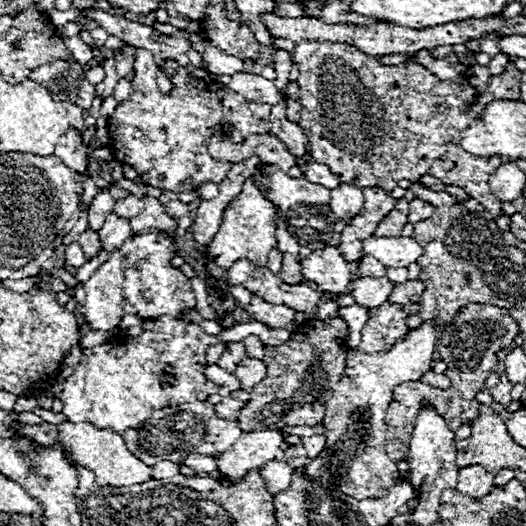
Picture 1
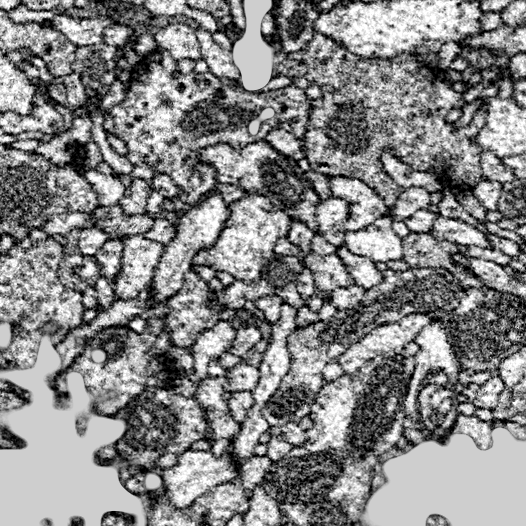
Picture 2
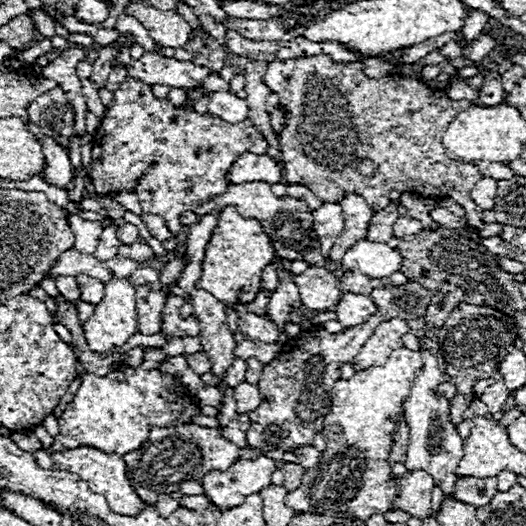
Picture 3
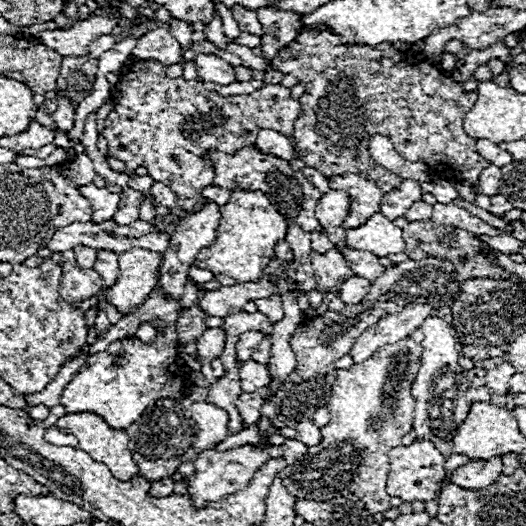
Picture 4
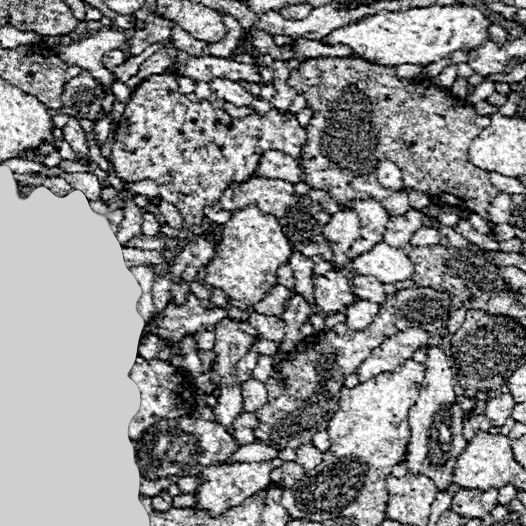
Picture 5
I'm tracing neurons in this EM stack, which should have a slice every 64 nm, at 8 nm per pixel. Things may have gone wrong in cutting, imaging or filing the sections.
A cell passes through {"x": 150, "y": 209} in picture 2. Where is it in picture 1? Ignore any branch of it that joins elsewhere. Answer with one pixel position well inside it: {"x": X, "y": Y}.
{"x": 132, "y": 206}

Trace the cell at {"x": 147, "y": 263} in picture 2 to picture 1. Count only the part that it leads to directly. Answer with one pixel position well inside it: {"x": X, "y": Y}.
{"x": 104, "y": 289}

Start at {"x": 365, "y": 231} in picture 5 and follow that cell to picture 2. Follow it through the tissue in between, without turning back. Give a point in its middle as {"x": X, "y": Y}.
{"x": 367, "y": 206}

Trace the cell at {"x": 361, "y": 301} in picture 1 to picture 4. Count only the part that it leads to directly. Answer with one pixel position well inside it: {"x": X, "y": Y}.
{"x": 355, "y": 291}

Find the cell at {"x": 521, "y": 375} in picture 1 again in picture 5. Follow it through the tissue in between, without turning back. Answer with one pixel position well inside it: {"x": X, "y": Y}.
{"x": 522, "y": 383}

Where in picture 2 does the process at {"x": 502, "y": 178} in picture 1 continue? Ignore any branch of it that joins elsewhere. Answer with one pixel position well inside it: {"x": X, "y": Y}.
{"x": 488, "y": 193}

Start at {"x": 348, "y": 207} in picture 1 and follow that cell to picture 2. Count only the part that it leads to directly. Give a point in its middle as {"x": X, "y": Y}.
{"x": 332, "y": 213}

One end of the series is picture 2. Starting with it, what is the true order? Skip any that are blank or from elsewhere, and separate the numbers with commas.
2, 4, 5, 3, 1

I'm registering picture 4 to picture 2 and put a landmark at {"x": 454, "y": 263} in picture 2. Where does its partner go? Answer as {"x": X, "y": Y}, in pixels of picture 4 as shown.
{"x": 454, "y": 249}

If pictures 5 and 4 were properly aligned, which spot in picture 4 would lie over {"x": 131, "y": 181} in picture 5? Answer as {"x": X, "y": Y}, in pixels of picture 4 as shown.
{"x": 124, "y": 166}

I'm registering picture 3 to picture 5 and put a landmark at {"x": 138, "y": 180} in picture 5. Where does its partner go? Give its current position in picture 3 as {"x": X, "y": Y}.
{"x": 117, "y": 190}

